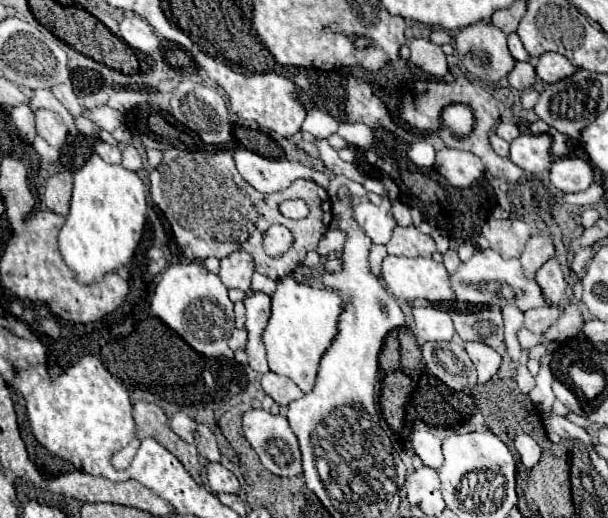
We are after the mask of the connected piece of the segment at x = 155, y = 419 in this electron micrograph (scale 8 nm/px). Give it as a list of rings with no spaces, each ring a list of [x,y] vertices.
[[[135,402],[133,406],[133,416],[135,416],[135,432],[137,438],[155,438],[161,446],[165,446],[173,456],[181,460],[183,466],[191,472],[191,476],[201,482],[199,478],[199,454],[195,446],[183,442],[167,424],[167,418],[163,410],[155,404],[147,402]]]

